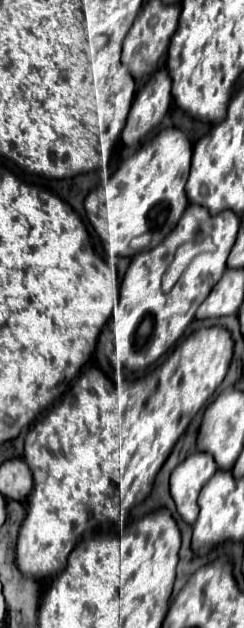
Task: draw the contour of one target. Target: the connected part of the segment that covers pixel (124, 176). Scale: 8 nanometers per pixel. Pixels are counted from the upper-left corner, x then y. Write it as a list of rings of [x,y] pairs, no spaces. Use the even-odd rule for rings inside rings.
[[[177,127],[163,129],[157,133],[147,145],[139,147],[129,159],[125,159],[119,169],[99,187],[95,187],[87,197],[85,197],[85,211],[89,217],[89,223],[93,225],[95,233],[99,235],[103,249],[109,257],[133,257],[135,249],[131,247],[131,239],[141,237],[143,233],[151,233],[151,243],[149,247],[159,245],[179,223],[185,207],[189,205],[187,195],[185,195],[185,183],[189,177],[189,165],[191,165],[191,143],[185,135],[185,131]]]

